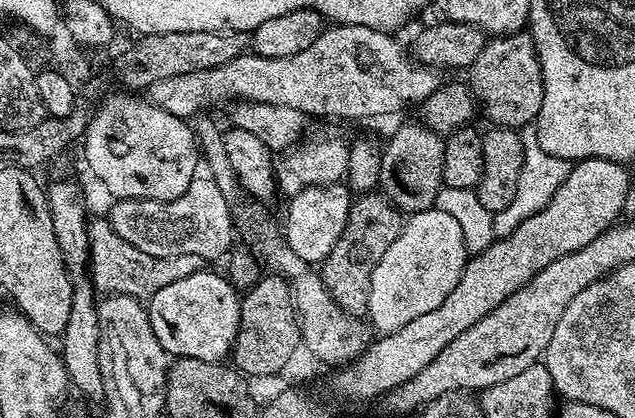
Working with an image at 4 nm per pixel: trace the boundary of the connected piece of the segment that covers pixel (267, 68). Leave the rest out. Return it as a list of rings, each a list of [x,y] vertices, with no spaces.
[[[337,25],[325,28],[322,35],[318,35],[318,39],[314,39],[314,43],[310,43],[310,47],[306,47],[306,51],[298,51],[298,55],[290,55],[289,57],[260,57],[254,51],[246,51],[238,59],[230,59],[230,63],[226,63],[220,67],[210,67],[204,71],[190,71],[186,75],[170,75],[170,79],[158,79],[153,85],[149,85],[146,90],[147,100],[153,105],[162,107],[166,111],[170,111],[170,115],[175,117],[183,117],[185,119],[195,118],[197,115],[208,111],[211,105],[216,105],[219,101],[228,101],[227,103],[235,103],[237,101],[253,101],[254,103],[270,103],[278,107],[294,107],[298,111],[302,111],[309,118],[312,117],[337,117],[340,121],[364,121],[367,117],[384,117],[387,113],[396,113],[399,109],[404,109],[407,105],[417,106],[431,93],[439,89],[442,84],[441,74],[437,72],[431,65],[422,65],[415,60],[411,52],[408,53],[395,41],[392,33],[384,33],[380,29],[371,29],[370,27],[362,27],[361,25]]]

